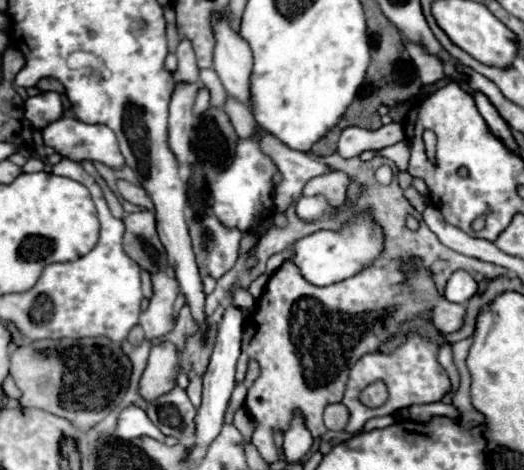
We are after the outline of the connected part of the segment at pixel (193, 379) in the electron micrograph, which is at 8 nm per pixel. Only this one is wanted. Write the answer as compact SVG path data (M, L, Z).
M193 370L189 372L189 386L187 386L187 396L193 406L197 406L199 396L201 396L201 376L195 374Z

